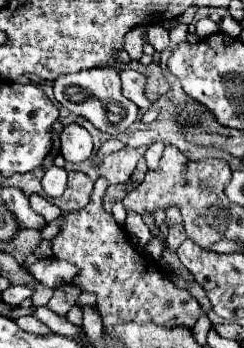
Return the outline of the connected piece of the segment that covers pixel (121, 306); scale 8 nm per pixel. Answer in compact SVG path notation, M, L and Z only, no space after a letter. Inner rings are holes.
M98 179L94 183L90 203L84 209L62 213L64 227L52 239L54 257L78 265L80 273L78 281L74 281L74 287L98 297L96 311L100 313L104 327L130 321L138 325L160 325L166 329L180 325L194 327L202 315L200 305L190 297L190 293L186 293L186 289L170 285L170 281L158 273L158 265L132 247L128 233L114 221L112 215L102 209L106 187L108 181Z

